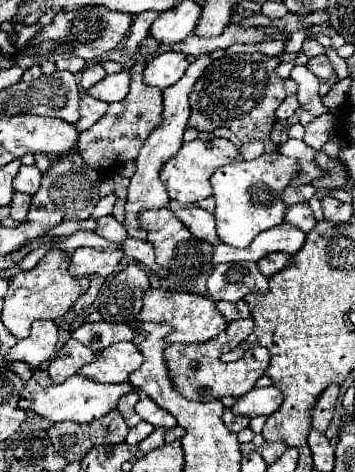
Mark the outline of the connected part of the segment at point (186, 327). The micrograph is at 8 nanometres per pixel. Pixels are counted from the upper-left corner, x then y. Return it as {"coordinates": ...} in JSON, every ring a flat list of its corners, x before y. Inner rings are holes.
{"coordinates":[[150,288,144,294,144,306,138,314,138,322,160,322,170,324,172,332,166,336,166,342,206,342,226,330,224,316,216,310,216,304,208,296,186,294,186,292,166,292,160,288]]}

